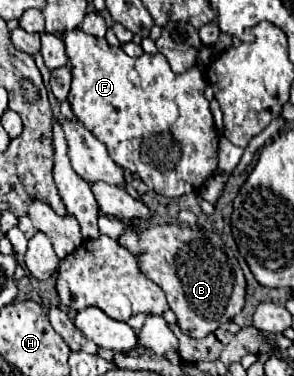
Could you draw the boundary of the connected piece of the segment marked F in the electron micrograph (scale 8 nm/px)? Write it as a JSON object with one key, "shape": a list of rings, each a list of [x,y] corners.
{"shape":[[[81,28],[63,32],[73,82],[67,100],[71,102],[73,114],[85,124],[105,146],[115,164],[141,178],[153,192],[179,198],[199,190],[217,170],[219,136],[209,110],[209,102],[203,96],[205,80],[199,66],[191,66],[183,74],[175,74],[163,54],[143,54],[139,58],[127,56],[121,48],[113,48],[107,40],[97,40],[85,34]]]}

